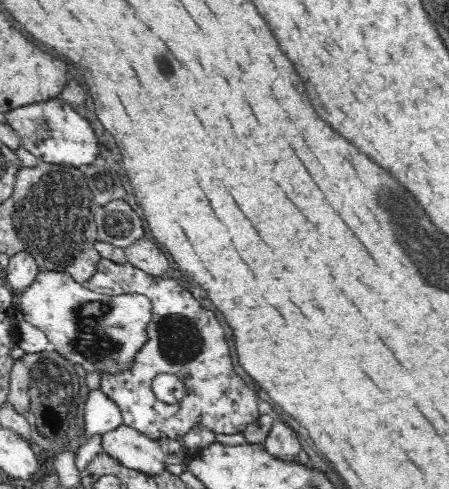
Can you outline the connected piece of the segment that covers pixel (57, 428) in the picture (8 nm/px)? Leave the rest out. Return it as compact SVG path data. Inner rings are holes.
M58 351L25 353L12 366L12 374L7 396L16 412L26 417L31 428L31 440L38 451L54 450L64 452L64 448L82 430L84 400L88 396L86 382L78 376L75 364Z

